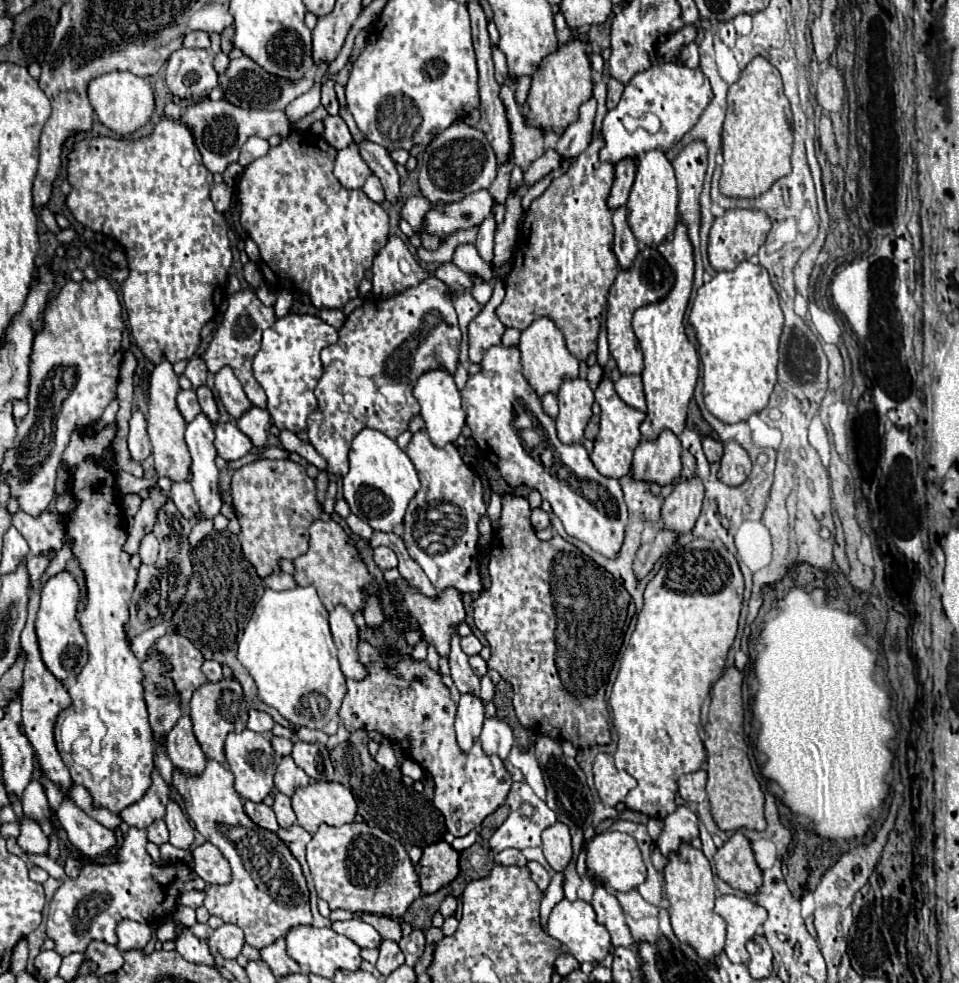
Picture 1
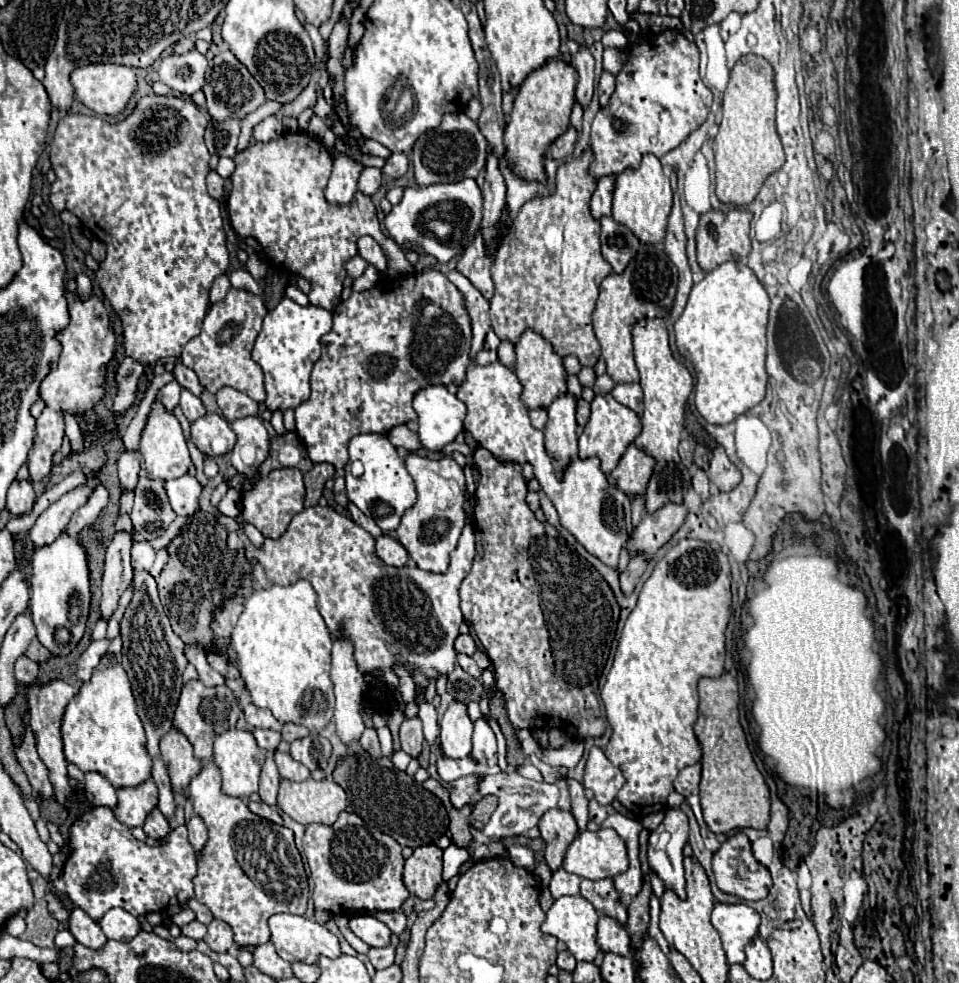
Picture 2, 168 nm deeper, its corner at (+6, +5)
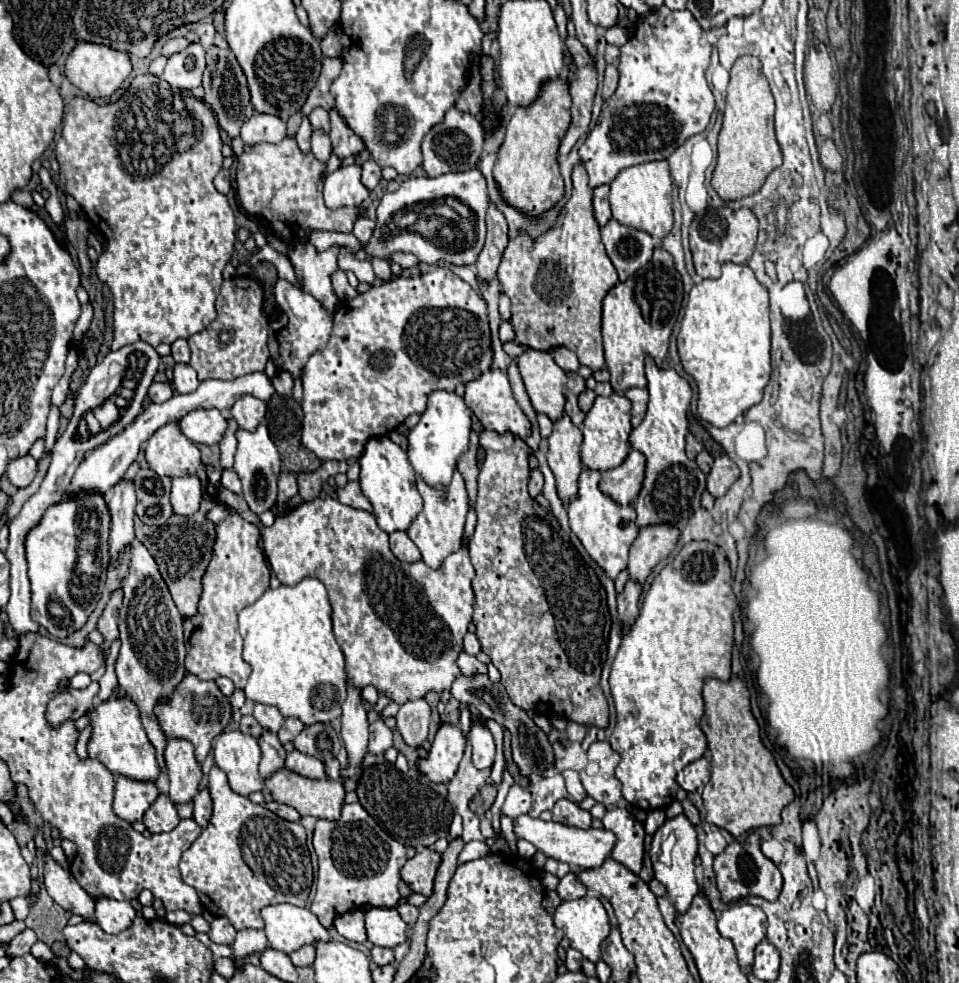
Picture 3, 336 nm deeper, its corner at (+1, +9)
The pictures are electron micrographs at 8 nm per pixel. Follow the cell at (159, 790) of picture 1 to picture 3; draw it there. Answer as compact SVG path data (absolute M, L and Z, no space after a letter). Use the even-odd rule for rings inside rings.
M119 776L115 784L113 812L127 822L143 820L145 810L157 800L157 796L159 790L155 782L139 782L139 780Z

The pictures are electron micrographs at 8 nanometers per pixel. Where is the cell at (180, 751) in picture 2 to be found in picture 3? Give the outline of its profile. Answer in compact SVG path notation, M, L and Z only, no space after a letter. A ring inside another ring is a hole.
M169 738L165 748L165 762L169 770L169 798L175 804L189 802L197 794L201 782L201 764L195 760L193 744L181 738Z

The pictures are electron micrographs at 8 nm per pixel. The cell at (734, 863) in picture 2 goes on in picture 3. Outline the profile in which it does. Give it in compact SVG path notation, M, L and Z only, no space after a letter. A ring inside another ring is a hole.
M751 832L743 842L737 842L737 840L731 842L719 856L715 856L713 868L717 874L717 886L719 886L721 898L725 902L739 900L745 896L761 896L765 900L777 900L783 888L781 872L769 858L763 856L761 838L755 832Z

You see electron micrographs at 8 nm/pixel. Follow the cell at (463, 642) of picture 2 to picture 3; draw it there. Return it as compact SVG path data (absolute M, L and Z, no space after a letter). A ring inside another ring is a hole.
M467 632L467 634L465 634L463 650L465 650L467 654L471 654L471 656L475 656L475 654L481 650L481 644L479 644L479 640L477 640L477 636L475 636L475 634L471 634L471 632Z

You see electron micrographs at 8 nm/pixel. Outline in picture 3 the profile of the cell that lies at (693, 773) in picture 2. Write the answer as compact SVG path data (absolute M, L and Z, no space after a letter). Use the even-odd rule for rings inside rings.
M699 758L699 760L687 764L677 774L677 782L687 792L701 792L703 786L709 782L709 762L707 762L707 758Z

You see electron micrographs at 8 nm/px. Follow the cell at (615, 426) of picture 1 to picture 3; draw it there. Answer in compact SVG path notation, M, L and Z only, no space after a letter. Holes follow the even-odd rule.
M611 394L607 398L597 396L593 408L587 412L583 422L583 446L581 446L581 462L587 468L595 470L611 470L617 468L625 456L629 454L629 434L633 432L631 426L631 402L623 394Z

